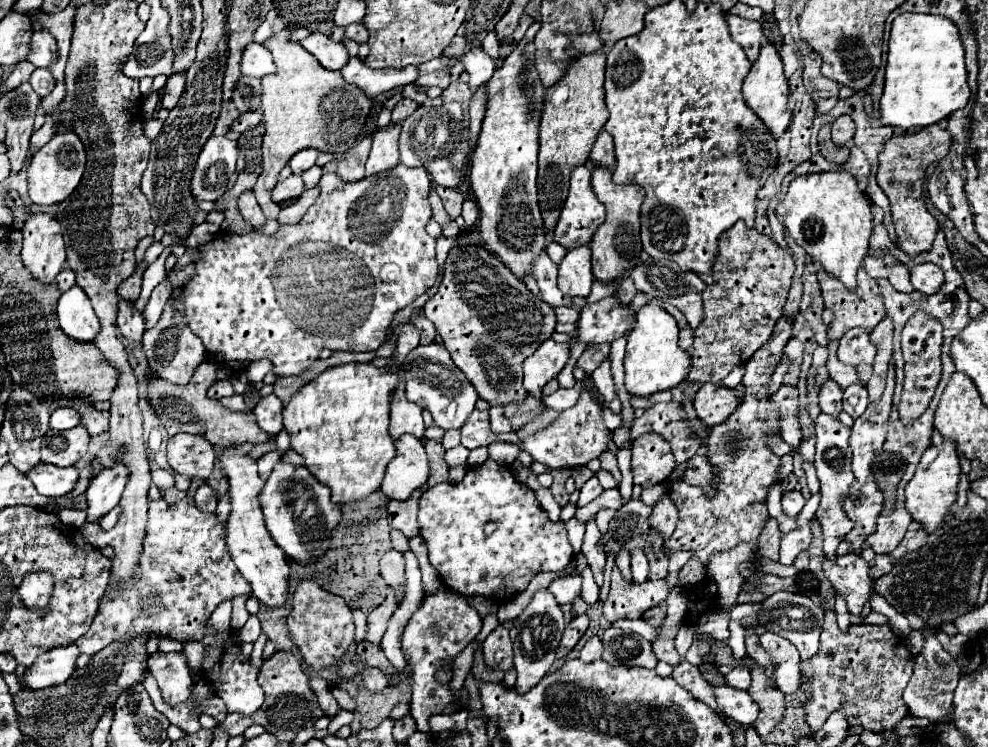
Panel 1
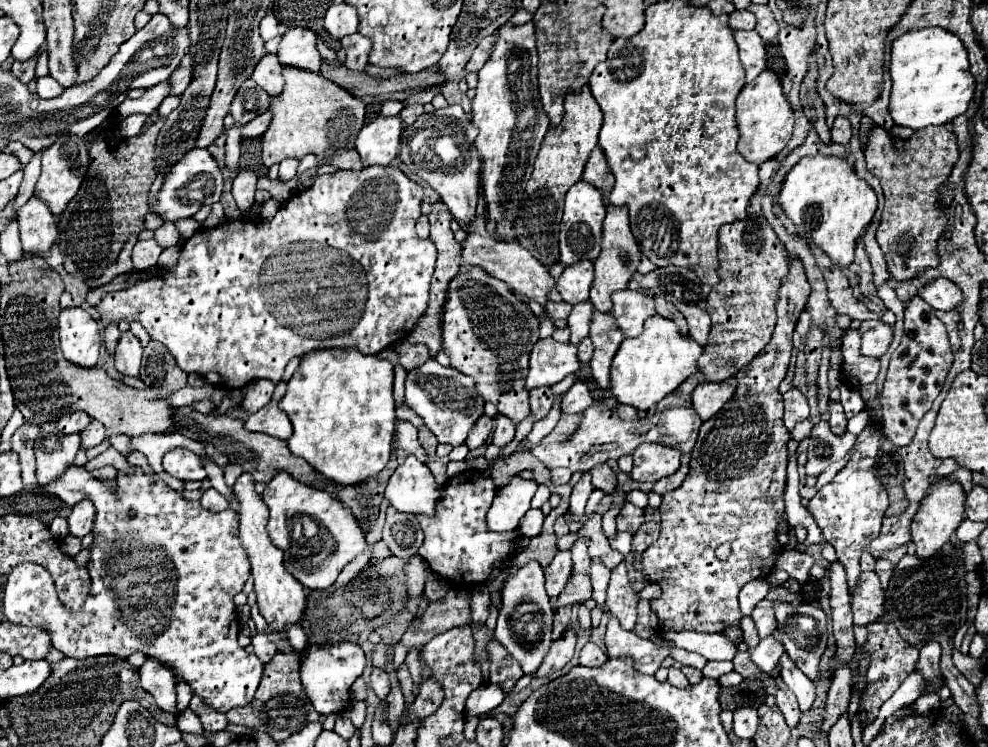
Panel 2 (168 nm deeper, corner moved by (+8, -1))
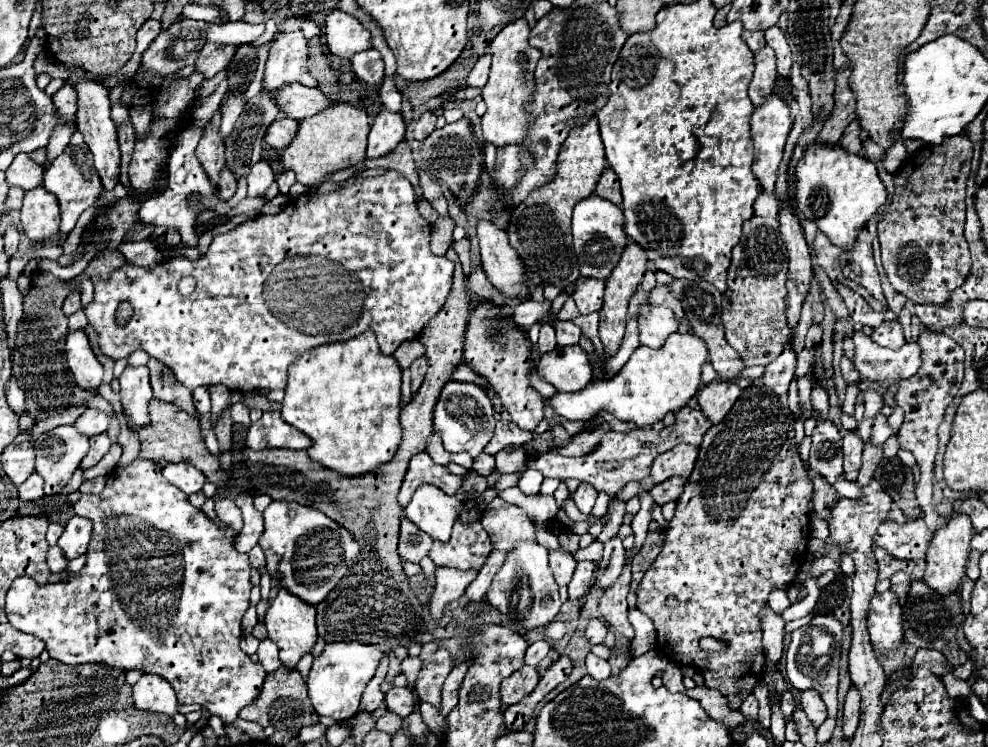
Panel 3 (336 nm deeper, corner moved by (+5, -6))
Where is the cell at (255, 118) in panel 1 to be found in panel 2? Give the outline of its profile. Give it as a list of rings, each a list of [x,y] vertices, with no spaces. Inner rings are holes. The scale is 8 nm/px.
[[[266,111],[266,113],[258,115],[254,121],[250,121],[248,125],[242,125],[240,131],[244,137],[262,137],[266,133],[268,125],[270,125],[270,113]]]

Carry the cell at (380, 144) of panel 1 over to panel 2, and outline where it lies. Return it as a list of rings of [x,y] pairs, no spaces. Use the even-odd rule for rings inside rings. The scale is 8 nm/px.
[[[376,117],[372,123],[364,125],[356,139],[356,151],[364,165],[390,165],[398,153],[402,135],[402,119],[396,117]]]

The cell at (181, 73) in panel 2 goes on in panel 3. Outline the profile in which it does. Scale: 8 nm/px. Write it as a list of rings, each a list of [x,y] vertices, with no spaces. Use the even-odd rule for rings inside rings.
[[[205,44],[195,62],[195,72],[201,72],[203,78],[213,78],[219,70],[225,70],[229,66],[229,60],[233,58],[235,48],[237,46]]]

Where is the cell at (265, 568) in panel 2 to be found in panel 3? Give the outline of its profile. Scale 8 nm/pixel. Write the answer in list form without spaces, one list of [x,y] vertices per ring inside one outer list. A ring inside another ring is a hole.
[[[279,588],[277,596],[271,600],[267,614],[265,614],[265,626],[269,632],[269,638],[279,648],[279,658],[287,668],[295,668],[297,660],[311,652],[313,644],[317,642],[317,628],[315,628],[315,606],[303,604],[301,598],[291,594],[287,588]]]

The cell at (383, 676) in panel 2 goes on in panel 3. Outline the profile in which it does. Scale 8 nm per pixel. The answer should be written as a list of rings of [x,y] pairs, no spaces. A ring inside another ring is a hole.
[[[391,688],[387,694],[385,694],[385,704],[391,712],[399,714],[401,718],[409,716],[409,712],[413,710],[413,704],[415,704],[415,696],[411,694],[411,690],[407,688]]]

